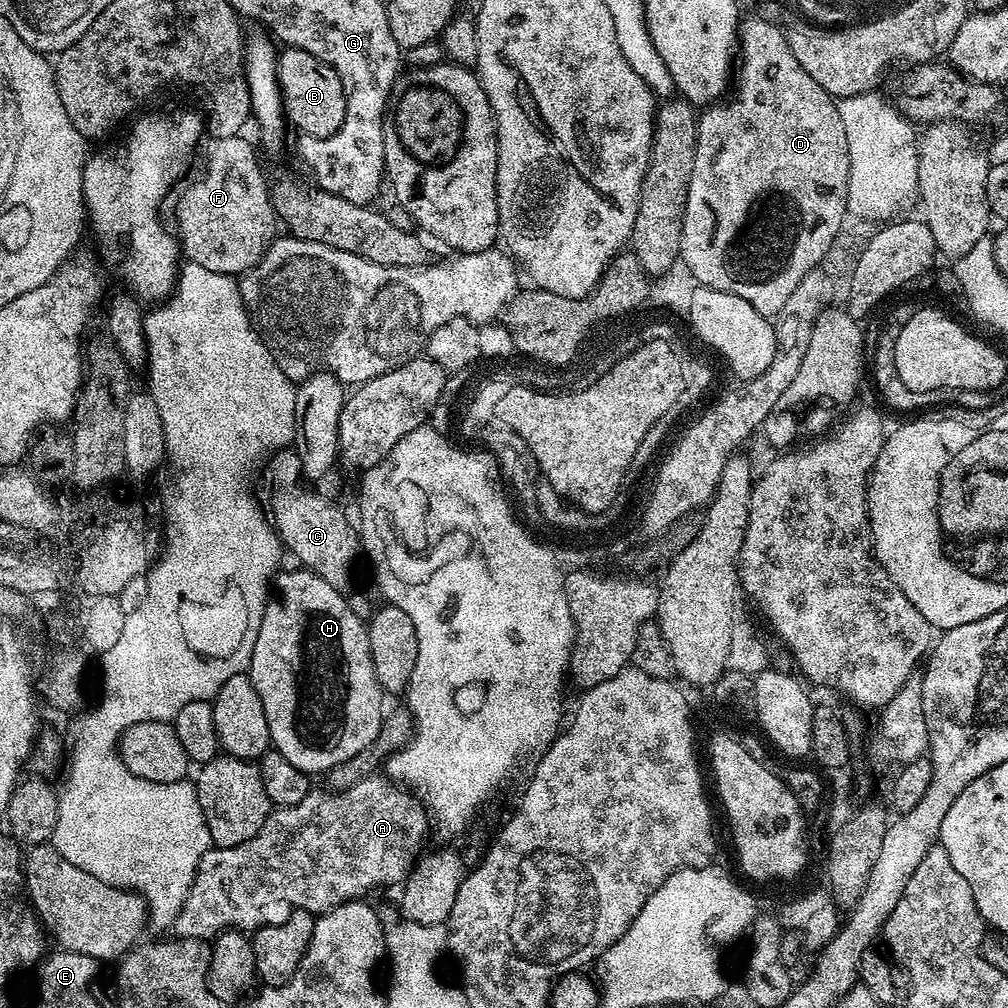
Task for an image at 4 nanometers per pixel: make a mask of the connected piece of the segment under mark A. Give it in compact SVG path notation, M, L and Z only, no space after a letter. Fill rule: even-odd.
M383 775L381 776L368 776L365 780L360 780L357 784L352 784L349 788L342 789L341 792L310 791L306 794L306 798L302 798L302 802L298 802L298 806L276 808L271 812L266 818L266 822L262 822L262 830L258 830L258 834L254 834L254 838L250 838L238 846L230 846L229 848L213 846L209 848L206 854L202 854L198 870L193 875L192 885L188 891L186 902L176 916L176 921L172 924L171 931L180 938L207 941L209 938L229 930L255 930L263 928L270 920L270 916L264 913L264 908L270 907L272 900L281 900L282 903L289 904L287 907L292 910L319 914L329 912L332 908L337 908L338 905L345 904L351 900L367 897L367 892L372 892L375 888L384 888L387 884L403 885L408 876L411 875L412 869L418 863L416 855L419 854L420 847L423 846L424 839L428 836L430 816L424 805L413 799L403 787L397 786L391 779L385 778Z

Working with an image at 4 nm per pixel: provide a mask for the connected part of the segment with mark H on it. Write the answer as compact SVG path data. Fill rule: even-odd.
M281 571L275 577L275 588L264 607L258 642L254 642L254 654L246 675L252 680L254 690L258 690L258 698L262 698L266 726L270 726L271 747L293 766L298 766L298 770L315 774L328 772L354 759L379 738L386 693L374 674L367 623L350 610L345 593L334 590L334 586L318 574L299 571Z

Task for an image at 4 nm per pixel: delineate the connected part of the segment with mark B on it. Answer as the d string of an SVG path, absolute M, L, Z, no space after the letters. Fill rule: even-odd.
M285 47L279 53L276 61L276 69L278 70L278 82L280 83L280 93L284 99L284 111L286 120L289 125L292 124L300 132L305 132L305 137L313 140L321 140L327 136L333 136L342 126L342 122L346 118L346 94L344 87L340 81L340 75L326 62L322 62L322 58L318 58L312 52L307 52L304 48Z

